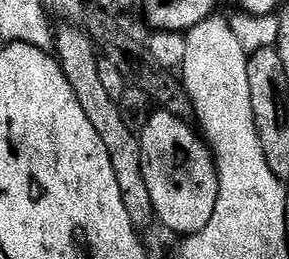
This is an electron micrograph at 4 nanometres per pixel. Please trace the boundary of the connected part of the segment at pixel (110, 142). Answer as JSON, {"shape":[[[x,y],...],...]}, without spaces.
{"shape":[[[63,24],[58,27],[53,53],[65,72],[65,80],[73,84],[73,92],[77,92],[77,100],[81,100],[81,108],[85,108],[85,116],[89,116],[89,124],[93,124],[101,140],[105,140],[105,149],[109,151],[109,160],[113,160],[113,172],[117,172],[117,185],[121,187],[121,200],[125,200],[125,210],[129,212],[129,220],[133,220],[136,228],[144,228],[143,226],[149,225],[150,222],[154,223],[156,217],[153,196],[149,196],[149,184],[145,184],[139,134],[126,126],[119,111],[118,101],[108,95],[103,82],[100,81],[98,62],[101,55],[95,43],[85,29],[75,24]]]}

